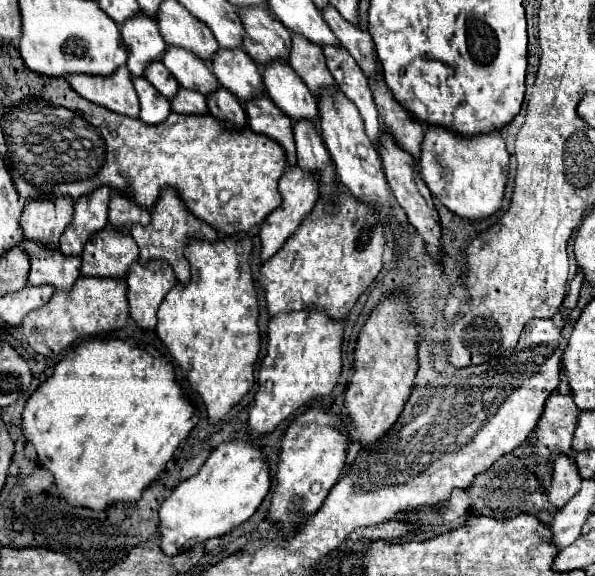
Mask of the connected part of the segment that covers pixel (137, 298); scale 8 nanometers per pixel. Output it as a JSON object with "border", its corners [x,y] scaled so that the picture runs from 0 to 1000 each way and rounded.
{"border":[[[252,453],[245,460],[229,457],[225,467],[218,467],[212,477],[212,491],[218,550],[239,571],[259,571],[266,557],[266,533],[296,495],[289,464],[276,460],[276,453]]]}

